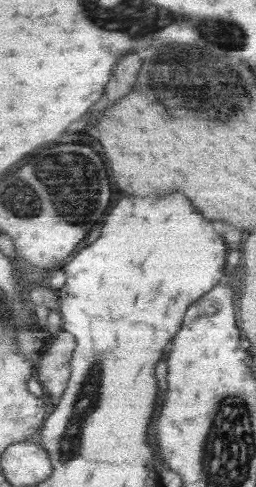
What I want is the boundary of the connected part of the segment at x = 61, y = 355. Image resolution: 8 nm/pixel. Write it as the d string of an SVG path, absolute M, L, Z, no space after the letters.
M61 329L43 354L36 376L53 398L60 399L68 388L75 349L77 338L70 331Z

